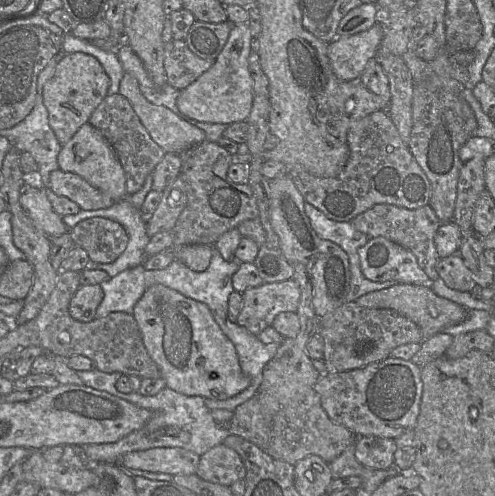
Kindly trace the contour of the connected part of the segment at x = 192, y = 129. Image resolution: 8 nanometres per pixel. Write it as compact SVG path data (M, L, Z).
M125 72L119 85L119 94L123 95L131 103L141 123L165 153L177 153L198 145L206 140L205 133L184 118L162 105L155 105L149 102L140 91L139 83L135 77Z

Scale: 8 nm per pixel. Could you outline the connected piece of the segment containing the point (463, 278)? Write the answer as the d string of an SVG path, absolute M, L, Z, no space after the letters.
M459 254L440 258L437 262L437 272L445 284L462 292L471 292L477 285L469 268Z

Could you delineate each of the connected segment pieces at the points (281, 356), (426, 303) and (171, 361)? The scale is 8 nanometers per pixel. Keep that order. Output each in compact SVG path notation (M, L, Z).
M302 263L292 264L294 279L300 288L300 302L296 311L300 320L300 330L294 338L285 338L275 356L263 368L262 382L255 395L240 404L233 411L233 417L228 425L233 435L240 436L256 446L271 457L295 465L299 460L310 456L320 456L325 462L331 463L350 444L356 442L356 436L341 424L333 422L323 409L319 394L314 390L314 385L321 374L314 367L312 360L305 351L305 346L310 338L318 332L318 320L313 309L313 286L306 267Z
M396 284L389 288L369 292L355 301L359 306L375 309L390 309L411 319L418 325L422 340L428 339L449 326L463 322L468 309L433 292L430 286Z
M156 284L145 291L134 306L132 315L139 326L149 356L157 364L160 377L170 389L187 396L225 400L239 394L250 385L249 377L240 367L235 346L222 332L205 303L188 298L164 285Z

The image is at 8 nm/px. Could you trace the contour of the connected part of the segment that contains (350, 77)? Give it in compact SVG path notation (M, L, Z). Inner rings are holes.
M378 21L366 31L328 43L327 55L335 76L342 81L359 81L368 61L376 58L383 34L383 21Z

